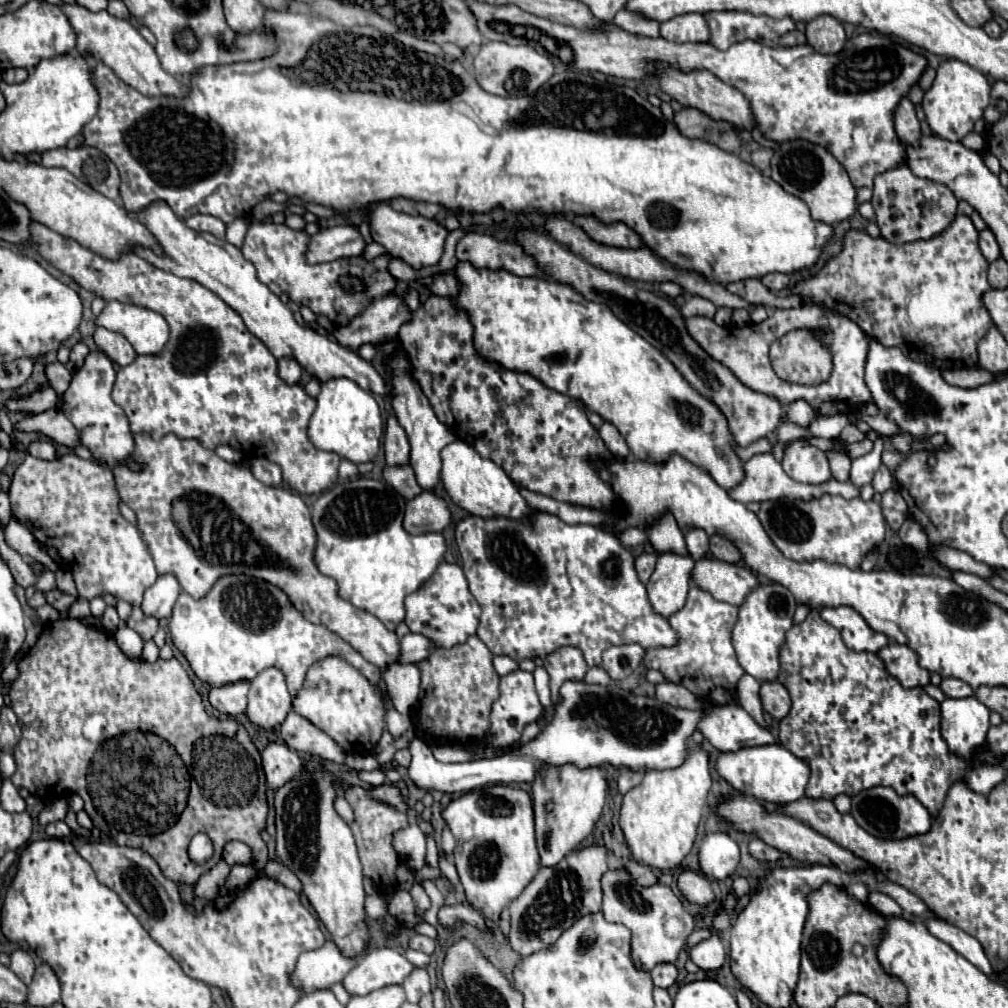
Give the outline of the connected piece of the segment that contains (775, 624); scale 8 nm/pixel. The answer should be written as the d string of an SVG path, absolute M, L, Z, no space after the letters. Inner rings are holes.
M764 582L760 584L740 606L738 622L732 632L732 646L736 650L738 662L746 674L754 676L758 682L774 682L780 672L780 648L786 642L786 632L794 626L796 600L792 592L780 584Z

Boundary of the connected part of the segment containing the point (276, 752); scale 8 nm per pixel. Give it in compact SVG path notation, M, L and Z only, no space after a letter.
M268 744L262 752L262 768L266 774L266 786L270 790L278 790L282 784L294 780L298 772L302 772L306 760L298 756L286 744Z

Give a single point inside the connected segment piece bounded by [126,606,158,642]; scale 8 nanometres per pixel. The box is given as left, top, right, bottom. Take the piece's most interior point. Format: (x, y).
(145, 626)

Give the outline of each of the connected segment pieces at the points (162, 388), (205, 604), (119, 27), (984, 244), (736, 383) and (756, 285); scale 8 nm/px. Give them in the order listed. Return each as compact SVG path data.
M32 224L32 244L34 244L34 248L36 248L48 262L52 262L60 272L72 276L82 288L94 292L96 296L100 296L100 298L104 298L104 300L132 302L132 304L150 308L150 310L158 312L158 314L162 314L162 316L166 318L166 322L168 322L168 326L170 326L170 340L168 340L168 344L164 346L162 356L136 356L136 360L134 360L132 364L120 368L118 374L116 374L116 384L114 384L114 390L112 390L112 400L126 412L126 416L128 416L128 420L130 420L130 430L132 430L134 434L136 434L136 432L148 432L152 438L158 440L158 438L162 438L164 434L172 432L172 434L176 434L176 436L182 438L182 440L190 440L190 438L192 438L192 440L198 440L204 448L210 448L210 450L214 450L214 448L220 446L220 444L228 444L228 446L232 446L234 450L244 452L244 454L250 456L250 458L264 456L264 458L272 460L274 464L278 464L278 466L282 468L282 478L284 478L284 482L288 482L290 488L294 488L298 494L320 494L320 492L328 490L328 488L338 480L338 462L340 462L340 456L334 454L334 452L324 452L324 450L314 448L314 446L310 444L308 436L306 436L306 426L308 426L310 416L314 414L316 400L310 398L310 396L304 392L304 388L300 388L298 384L290 386L290 384L284 384L284 382L280 380L280 376L278 376L278 362L276 362L276 358L272 356L272 352L262 344L262 340L258 340L254 334L250 334L250 332L246 330L242 318L240 318L230 306L226 306L214 292L210 292L208 288L204 288L202 284L198 284L198 282L194 282L194 280L180 278L180 276L174 276L174 274L164 272L164 270L160 270L160 268L154 268L150 262L142 260L142 258L136 256L136 254L122 254L122 258L120 258L118 262L104 260L102 256L94 254L92 250L80 246L76 240L64 238L64 236L60 236L58 232L54 232L54 230L50 230L50 228L42 226L42 224Z
M224 576L220 578L214 588L200 600L194 600L192 596L188 596L186 592L180 594L180 598L176 600L176 606L172 610L170 616L170 636L174 646L184 654L184 658L188 660L190 668L194 670L194 674L208 686L226 686L226 684L234 684L238 680L254 680L254 676L258 676L262 670L266 668L278 668L288 684L288 692L292 698L298 696L302 682L304 682L304 674L308 672L308 668L316 662L322 660L330 654L338 654L344 660L348 660L354 668L358 668L370 682L378 684L380 682L380 668L366 662L360 652L356 652L346 640L338 638L334 632L330 632L324 626L316 626L312 622L308 622L290 602L290 598L276 586L258 580L258 578L250 578L250 576Z
M64 4L62 12L68 16L74 32L78 34L80 54L90 52L94 60L100 60L106 66L110 66L120 80L124 80L128 86L136 88L144 96L178 96L178 98L188 96L190 86L162 68L156 50L138 34L138 30L128 20L110 16L106 10L90 12L78 4L74 6Z
M984 230L980 232L980 250L984 254L984 258L988 262L994 262L1000 258L1000 248L998 248L998 242L994 238L994 234L990 230Z
M520 230L518 242L522 248L536 258L536 262L544 268L546 276L570 284L574 290L578 290L586 300L602 302L606 304L622 322L626 322L634 332L638 332L646 342L650 342L654 348L658 348L684 376L684 380L704 398L708 398L728 420L728 428L734 436L734 442L738 446L748 446L756 442L758 438L766 438L770 432L776 432L786 422L786 408L768 394L756 392L748 386L744 386L724 364L716 362L712 356L708 356L700 344L688 334L684 326L684 318L680 310L666 298L640 290L626 282L624 278L618 278L606 270L600 270L586 262L584 258L572 254L570 250L562 248L558 242L550 240L544 234Z
M750 278L750 280L742 280L742 282L734 282L726 286L728 292L744 298L748 304L752 306L764 306L766 310L776 310L776 308L798 308L802 304L800 296L786 296L780 298L776 294L772 294L758 278Z

